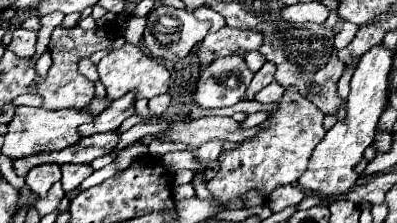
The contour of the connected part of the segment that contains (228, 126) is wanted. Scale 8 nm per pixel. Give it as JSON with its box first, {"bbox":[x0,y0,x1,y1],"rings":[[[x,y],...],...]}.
{"bbox":[159,117,263,147],"rings":[[[201,117],[195,121],[173,121],[169,131],[159,133],[159,137],[171,139],[173,143],[183,143],[187,147],[199,147],[205,141],[223,139],[231,143],[243,143],[253,139],[263,127],[251,127],[243,129],[241,123],[237,123],[233,117]]]}

